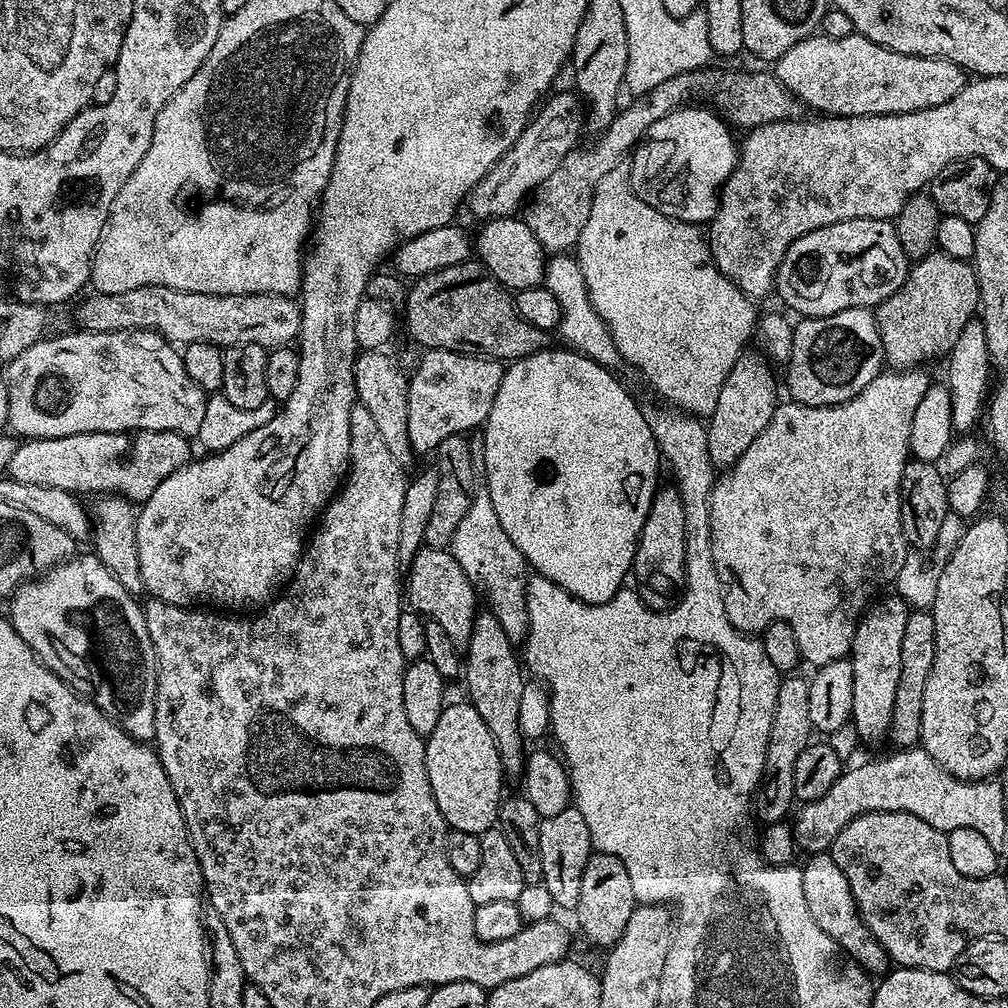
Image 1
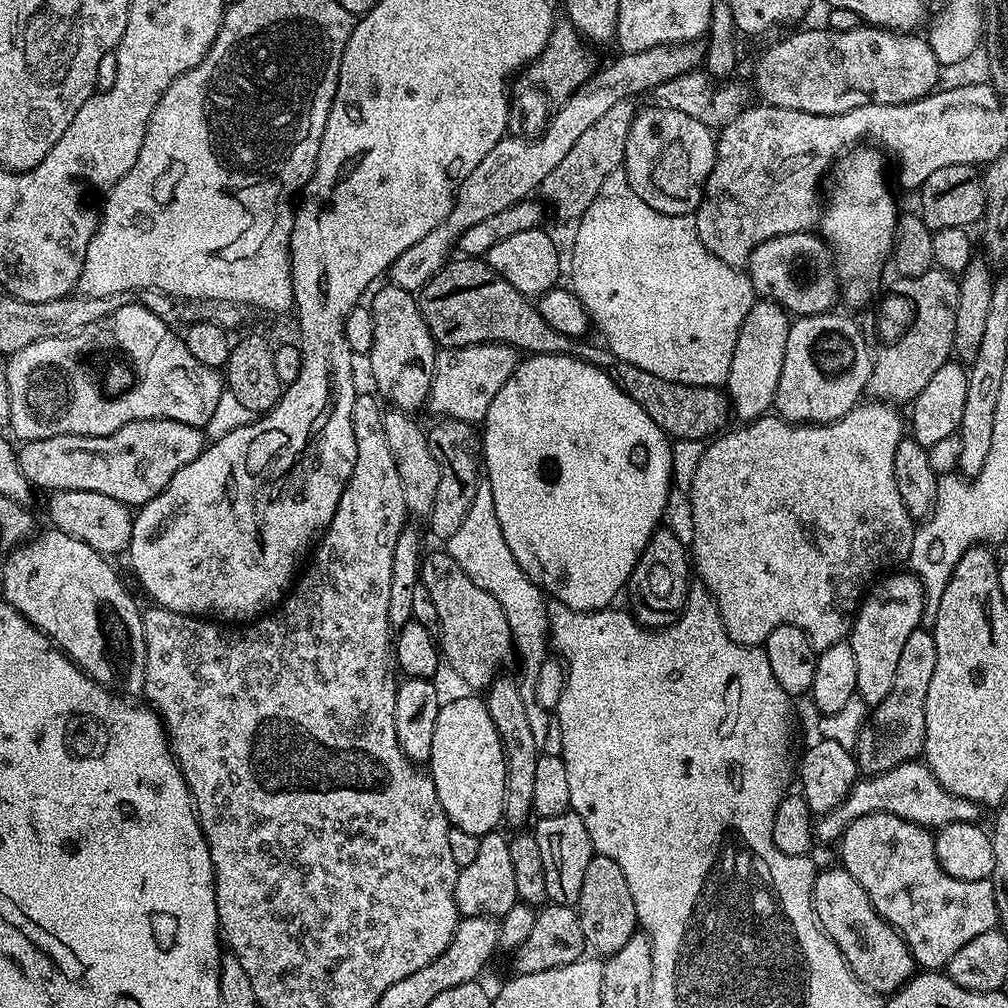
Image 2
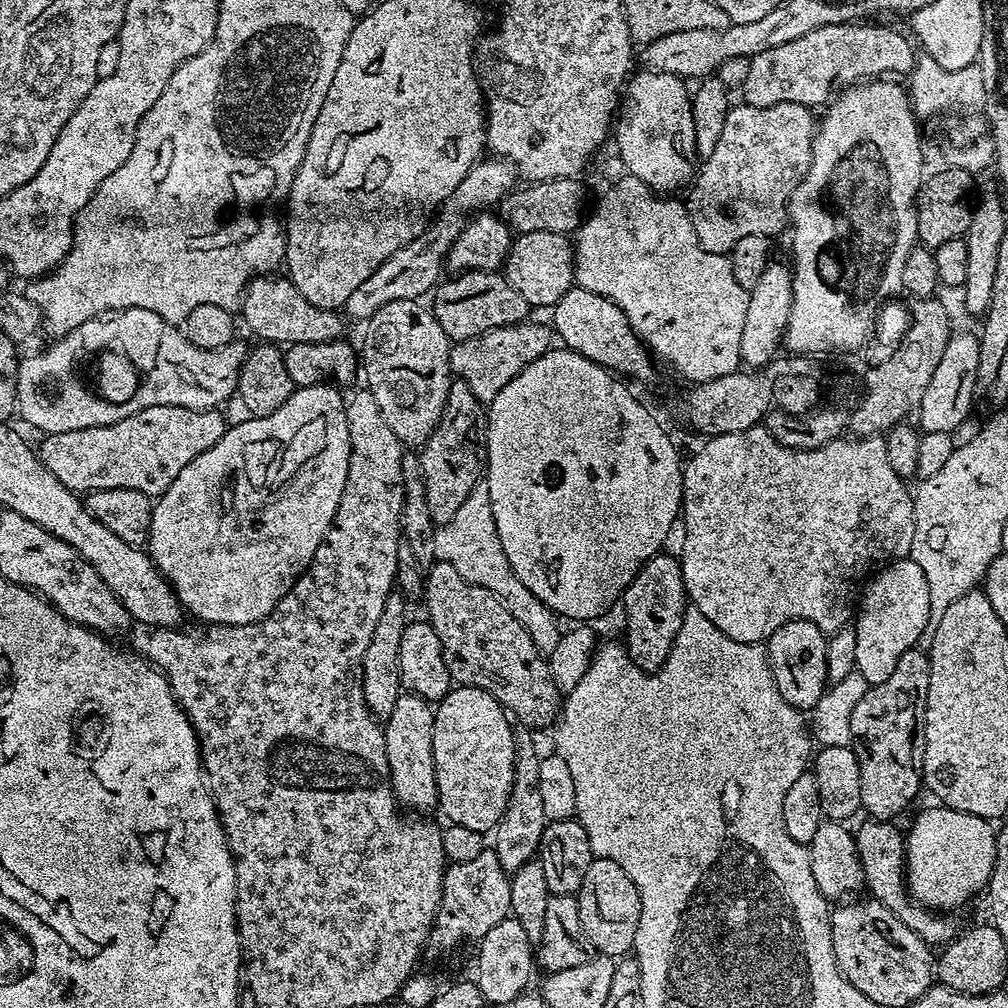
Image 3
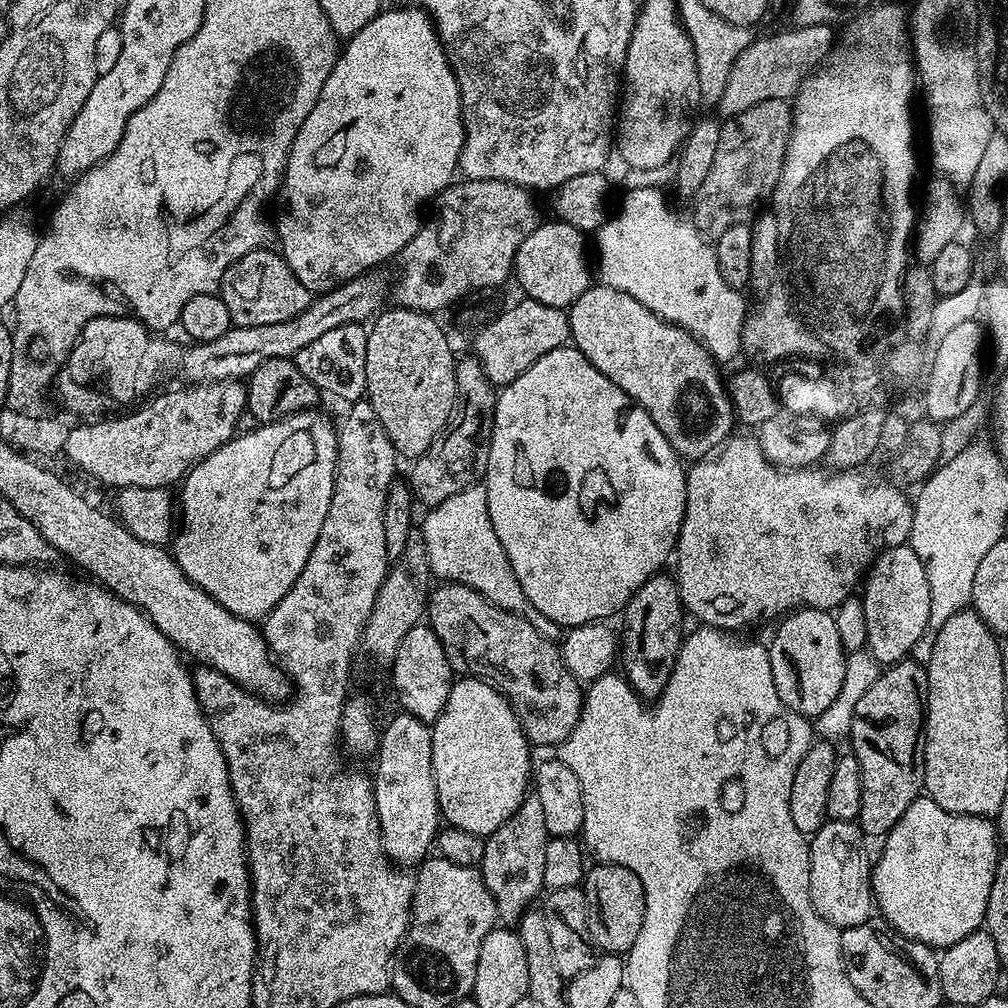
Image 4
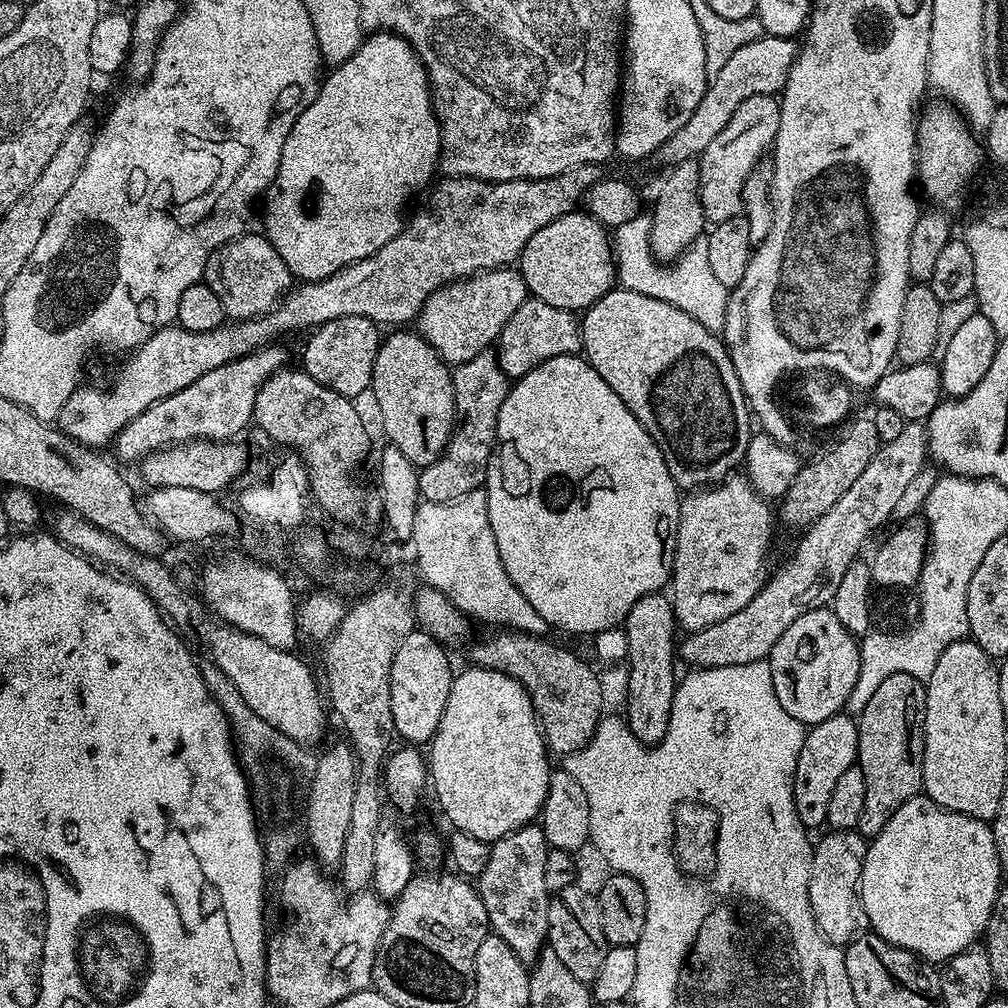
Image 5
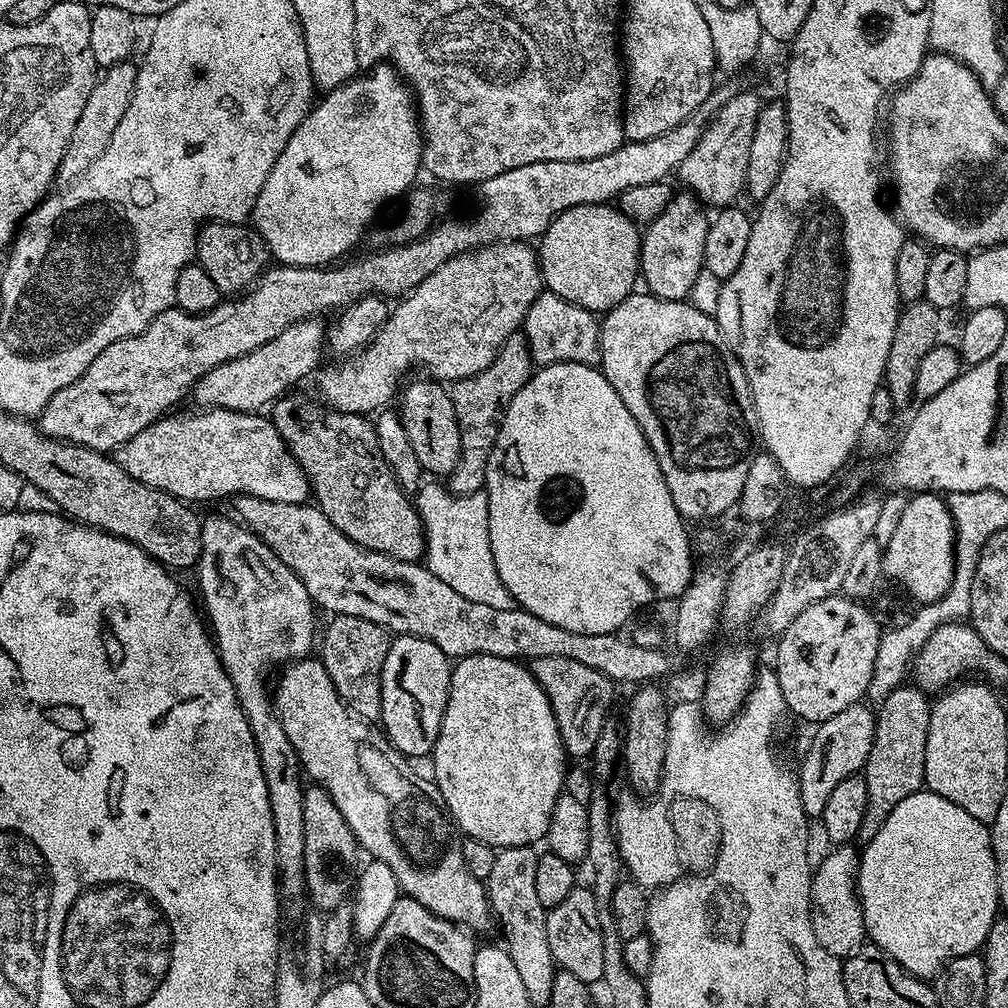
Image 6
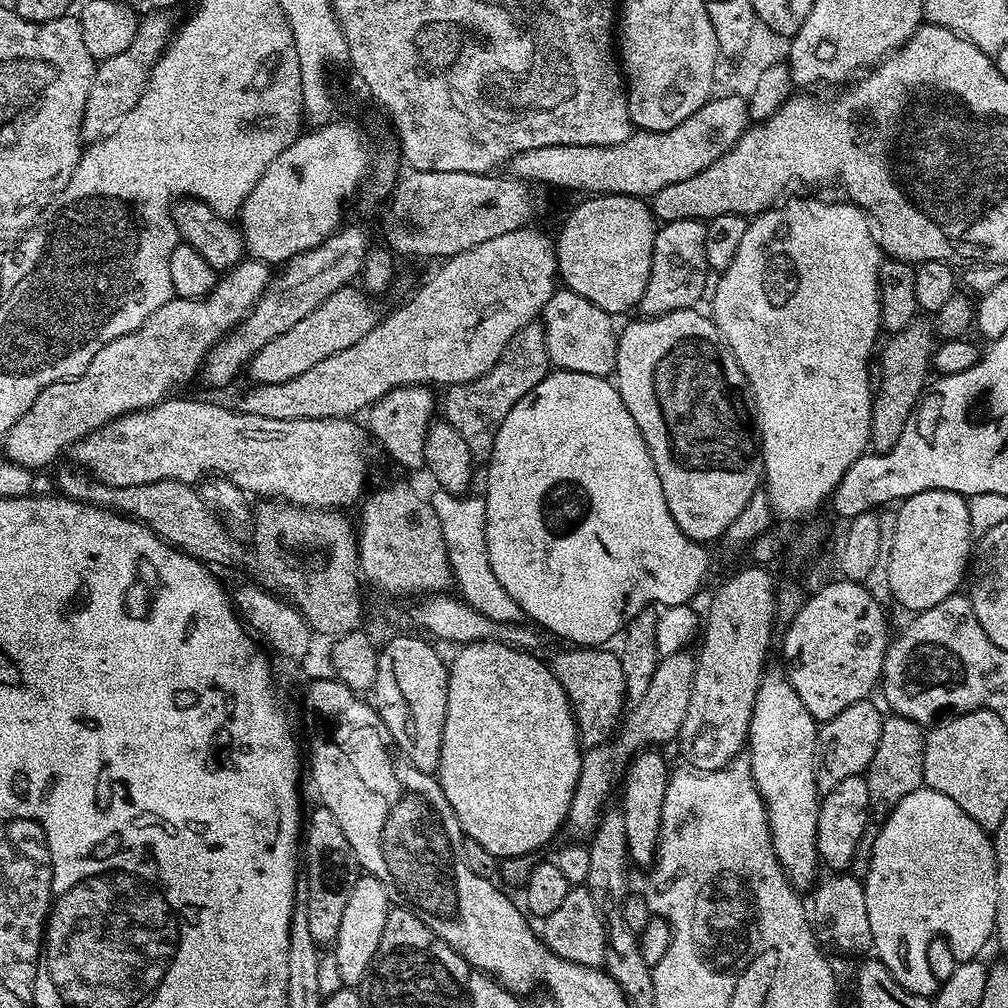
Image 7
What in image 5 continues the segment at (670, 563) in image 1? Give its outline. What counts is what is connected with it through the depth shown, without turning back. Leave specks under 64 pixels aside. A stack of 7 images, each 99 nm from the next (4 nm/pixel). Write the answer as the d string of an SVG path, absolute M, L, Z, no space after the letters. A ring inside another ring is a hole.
M660 592L638 598L625 618L622 629L623 639L628 643L628 728L638 742L651 746L666 738L678 683L678 625L671 599Z

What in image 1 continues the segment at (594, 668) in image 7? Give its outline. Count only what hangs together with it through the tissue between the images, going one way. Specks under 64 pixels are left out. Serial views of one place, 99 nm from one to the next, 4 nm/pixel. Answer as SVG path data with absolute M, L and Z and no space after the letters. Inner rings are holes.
M423 547L420 553L413 558L412 563L406 568L406 600L408 600L413 609L421 614L430 614L431 619L438 622L438 626L442 626L442 630L446 630L446 634L450 634L450 638L458 646L467 645L468 640L472 637L472 627L478 615L478 607L476 608L477 589L471 580L468 579L466 573L462 570L462 566L458 566L458 562L453 558L451 551L442 548Z

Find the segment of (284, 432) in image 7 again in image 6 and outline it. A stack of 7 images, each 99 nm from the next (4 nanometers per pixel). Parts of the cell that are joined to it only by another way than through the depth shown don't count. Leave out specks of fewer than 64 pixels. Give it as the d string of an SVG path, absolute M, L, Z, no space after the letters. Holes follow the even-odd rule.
M208 408L207 410L196 410L200 412L188 412L185 416L176 416L177 414L165 414L156 420L142 434L134 434L130 442L126 442L121 448L117 448L114 453L114 459L130 478L142 482L146 486L154 486L158 490L168 492L172 496L177 496L179 500L185 502L196 502L192 500L220 500L223 496L231 497L233 494L243 494L253 496L270 502L290 502L291 504L302 504L309 499L310 485L308 478L305 476L302 466L292 456L292 451L284 444L284 439L277 434L276 427L273 426L271 419L264 414L253 414L251 412L231 412L225 408Z

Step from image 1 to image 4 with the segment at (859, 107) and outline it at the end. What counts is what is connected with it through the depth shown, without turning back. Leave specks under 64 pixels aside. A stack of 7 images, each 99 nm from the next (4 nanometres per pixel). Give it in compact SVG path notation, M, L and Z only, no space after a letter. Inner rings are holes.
M826 24L789 27L789 32L776 32L773 36L753 39L752 44L734 62L726 86L719 89L720 112L724 118L742 114L750 106L767 100L788 100L800 91L801 84L827 61L834 48L832 28Z

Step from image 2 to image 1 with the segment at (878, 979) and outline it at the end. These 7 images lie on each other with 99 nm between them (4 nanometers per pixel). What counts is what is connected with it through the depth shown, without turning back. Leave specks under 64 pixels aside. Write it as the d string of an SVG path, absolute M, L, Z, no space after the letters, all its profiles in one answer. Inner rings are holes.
M818 852L807 857L803 861L802 867L802 891L806 893L806 906L810 910L814 922L830 934L830 938L835 940L839 951L849 956L853 965L859 966L869 974L884 974L889 971L890 961L886 950L870 934L870 930L862 922L860 912L856 908L856 903L850 890L850 882L846 882L846 874L834 862L834 858L828 852Z

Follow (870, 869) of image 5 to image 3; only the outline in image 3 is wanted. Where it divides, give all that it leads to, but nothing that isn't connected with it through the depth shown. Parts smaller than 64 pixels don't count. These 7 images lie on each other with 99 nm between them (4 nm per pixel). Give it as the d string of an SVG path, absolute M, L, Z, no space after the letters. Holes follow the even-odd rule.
M935 806L920 812L906 828L904 870L908 895L917 904L937 913L960 908L976 891L987 889L994 870L997 829L974 814Z

